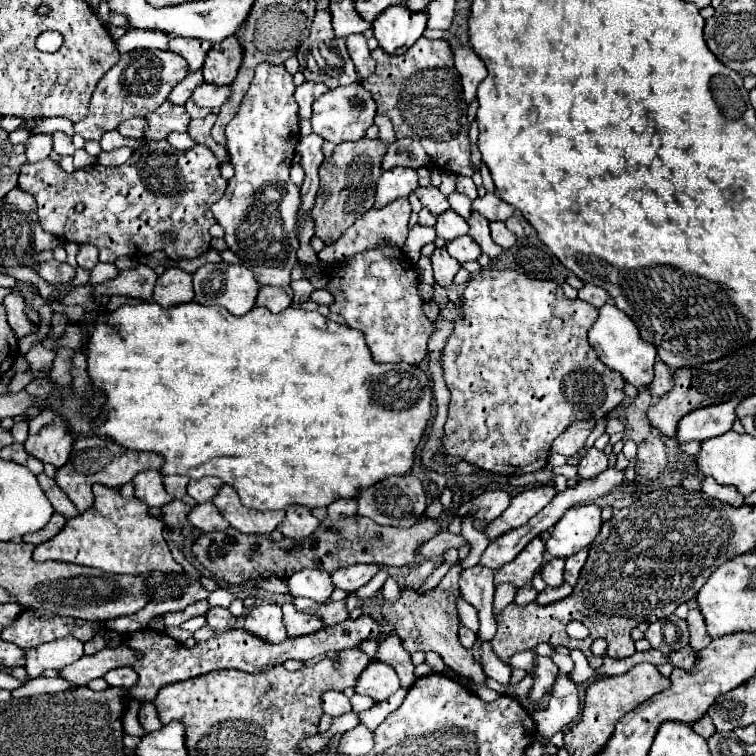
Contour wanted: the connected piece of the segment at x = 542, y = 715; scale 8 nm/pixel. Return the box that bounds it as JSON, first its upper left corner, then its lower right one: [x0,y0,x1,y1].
[532,653,580,738]

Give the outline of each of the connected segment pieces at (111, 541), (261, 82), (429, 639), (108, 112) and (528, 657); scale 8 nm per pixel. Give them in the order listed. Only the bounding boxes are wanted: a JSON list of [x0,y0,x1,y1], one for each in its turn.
[[34,484,182,574],[210,64,300,288],[382,564,486,686],[74,50,186,140],[510,650,536,672]]

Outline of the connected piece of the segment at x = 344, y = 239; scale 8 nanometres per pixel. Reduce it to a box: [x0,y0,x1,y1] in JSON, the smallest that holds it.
[318,198,412,262]

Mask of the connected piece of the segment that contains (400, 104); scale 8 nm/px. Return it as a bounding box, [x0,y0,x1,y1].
[362,36,474,176]

